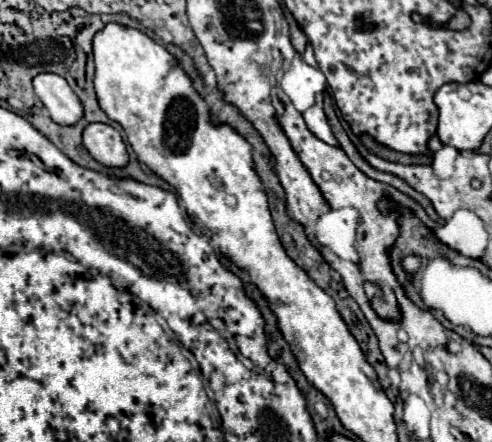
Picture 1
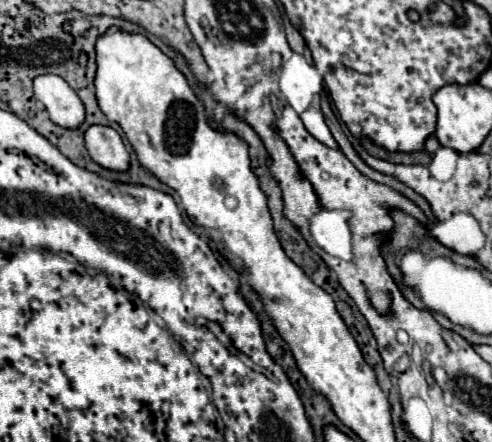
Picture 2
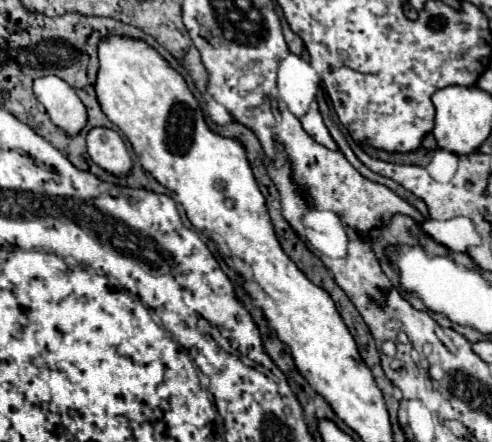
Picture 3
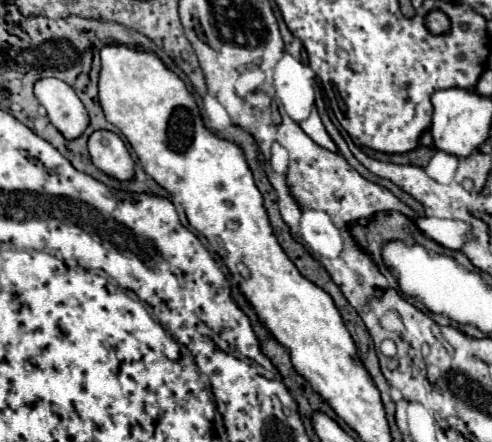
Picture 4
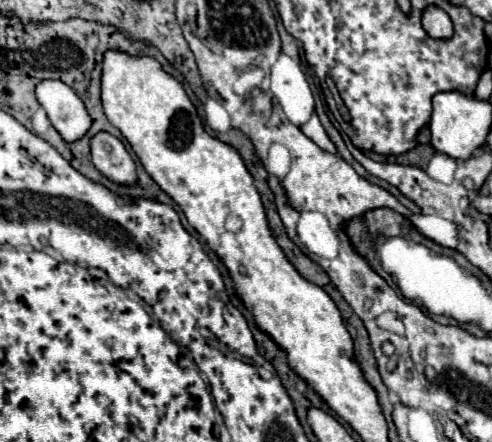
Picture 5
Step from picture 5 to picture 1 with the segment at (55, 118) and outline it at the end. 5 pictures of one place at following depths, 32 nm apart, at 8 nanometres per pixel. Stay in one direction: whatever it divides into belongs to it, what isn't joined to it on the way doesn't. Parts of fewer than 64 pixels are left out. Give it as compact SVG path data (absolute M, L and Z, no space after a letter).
M38 74L34 78L34 92L48 108L56 124L72 126L82 120L84 108L68 82L58 74Z

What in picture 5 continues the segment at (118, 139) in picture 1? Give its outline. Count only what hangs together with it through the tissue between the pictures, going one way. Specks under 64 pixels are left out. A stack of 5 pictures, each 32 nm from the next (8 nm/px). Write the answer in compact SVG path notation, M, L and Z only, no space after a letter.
M98 132L92 142L92 162L98 168L102 176L112 180L114 184L126 184L126 186L136 186L136 164L124 144L108 134L108 132Z

